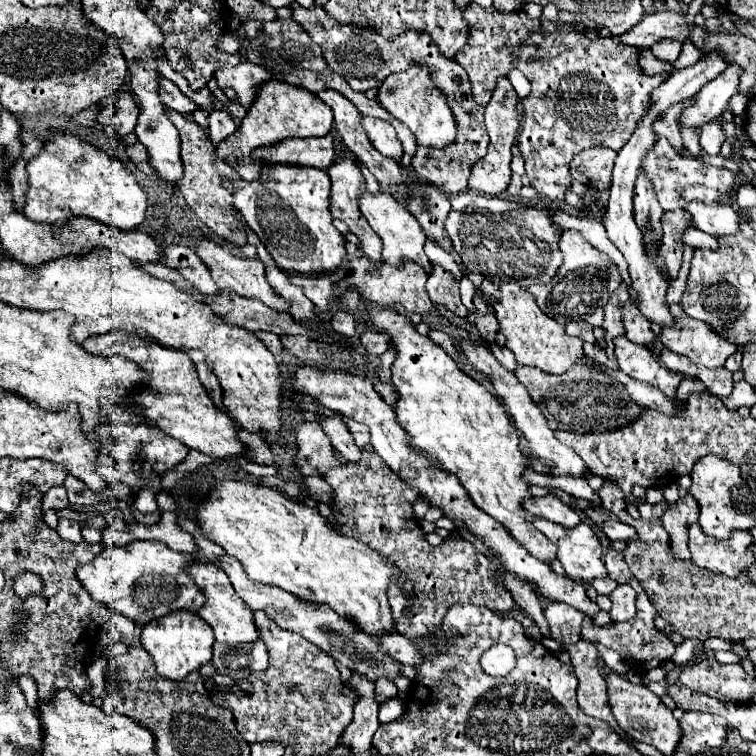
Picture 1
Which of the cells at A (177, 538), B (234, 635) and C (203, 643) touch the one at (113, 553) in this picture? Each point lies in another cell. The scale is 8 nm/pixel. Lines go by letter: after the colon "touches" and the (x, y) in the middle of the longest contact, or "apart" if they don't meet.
A: touches (168, 545)
B: touches (197, 585)
C: touches (170, 612)

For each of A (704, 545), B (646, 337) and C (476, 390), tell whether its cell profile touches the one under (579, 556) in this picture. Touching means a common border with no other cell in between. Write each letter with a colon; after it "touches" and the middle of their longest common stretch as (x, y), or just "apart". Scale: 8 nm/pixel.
A: apart
B: apart
C: touches (545, 537)

